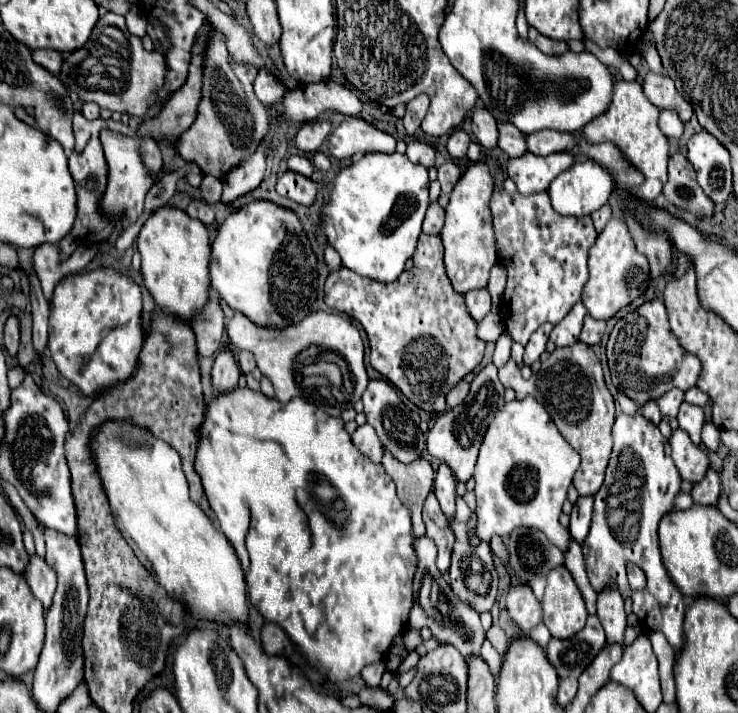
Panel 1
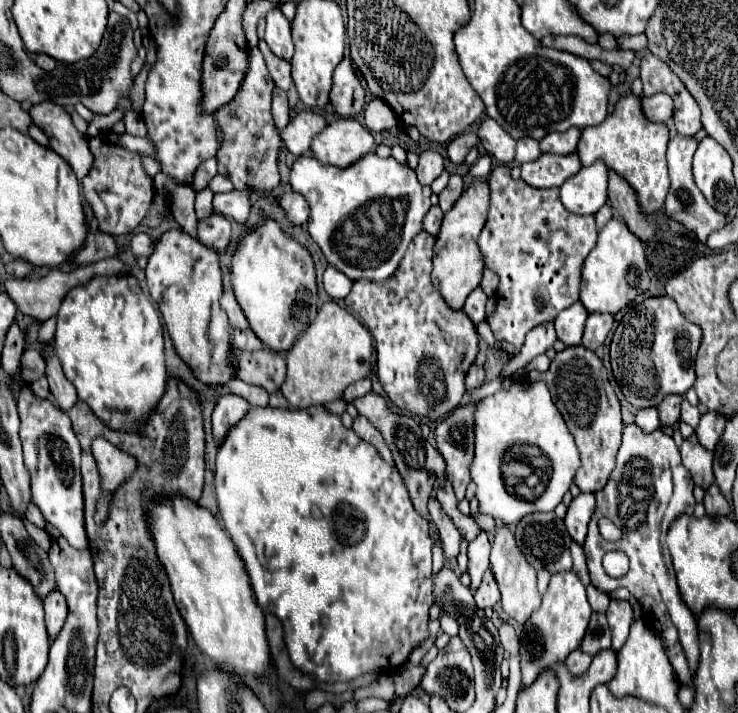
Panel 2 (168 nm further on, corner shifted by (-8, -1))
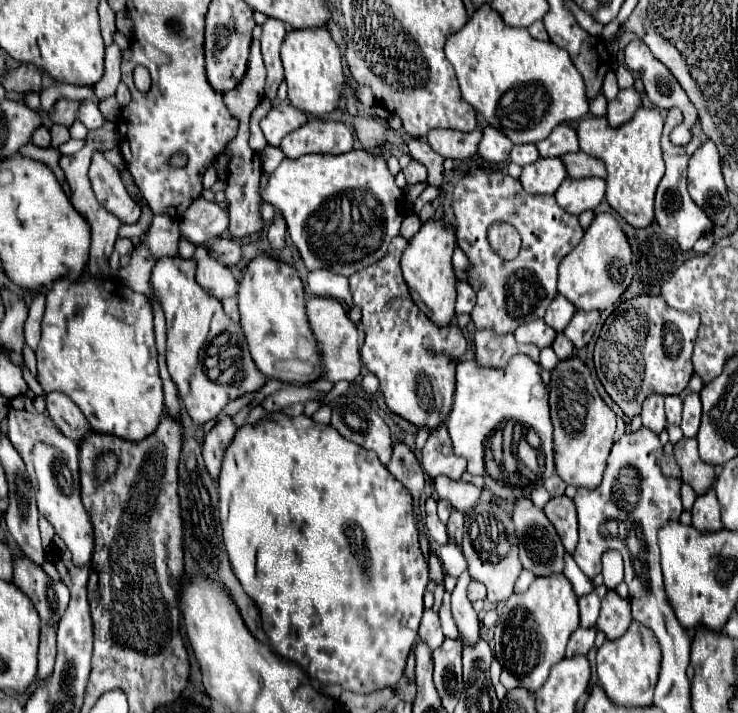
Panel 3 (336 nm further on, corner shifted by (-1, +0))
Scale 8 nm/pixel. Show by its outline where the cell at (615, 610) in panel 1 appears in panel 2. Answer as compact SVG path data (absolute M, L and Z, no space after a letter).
M610 600L610 606L606 610L608 626L612 633L612 648L622 648L624 640L628 638L630 624L634 621L633 609L626 600Z

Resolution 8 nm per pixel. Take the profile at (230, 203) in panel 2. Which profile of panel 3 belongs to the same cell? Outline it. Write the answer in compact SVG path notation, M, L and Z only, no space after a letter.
M197 197L181 219L181 235L191 243L203 245L207 239L217 235L227 235L229 213L213 201Z

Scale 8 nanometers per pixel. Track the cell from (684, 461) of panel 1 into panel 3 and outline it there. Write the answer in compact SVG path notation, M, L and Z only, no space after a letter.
M683 437L679 443L675 443L673 455L681 467L683 483L691 485L697 495L705 493L715 483L715 469L709 463L701 461L701 457L697 453L697 441L695 439Z

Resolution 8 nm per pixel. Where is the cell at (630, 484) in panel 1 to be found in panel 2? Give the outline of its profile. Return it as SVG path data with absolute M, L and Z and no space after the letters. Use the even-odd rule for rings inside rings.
M628 424L624 428L624 434L622 434L622 446L618 450L618 464L616 468L612 470L610 478L608 478L608 484L594 492L596 496L596 508L594 508L594 514L590 518L590 524L588 524L588 536L586 536L586 542L584 542L584 554L586 554L586 562L588 562L588 574L590 574L590 582L592 586L596 586L598 590L602 592L612 592L620 586L626 586L630 590L630 594L642 604L642 610L646 614L646 620L654 626L654 630L660 634L660 638L664 640L666 648L668 648L668 658L670 658L670 664L674 666L676 670L676 676L678 676L678 682L682 686L688 686L696 674L696 668L698 668L698 660L700 660L700 650L698 650L698 628L696 628L696 618L694 614L690 612L690 608L680 600L680 594L678 594L678 588L676 588L676 578L674 578L674 568L672 568L672 558L670 558L670 552L666 548L666 532L670 528L670 524L682 516L682 514L692 514L694 512L694 496L692 496L692 488L694 488L694 480L690 476L690 472L682 466L680 462L680 450L676 448L674 440L670 436L666 436L660 428L650 432L650 434L644 434L636 424ZM674 480L680 480L680 486L676 488L674 486ZM606 516L610 520L614 520L620 530L622 530L622 538L618 542L608 542L600 536L600 530L598 530L598 520ZM610 550L624 550L630 558L630 572L622 578L610 578L606 572L604 572L604 566L602 566L602 556Z

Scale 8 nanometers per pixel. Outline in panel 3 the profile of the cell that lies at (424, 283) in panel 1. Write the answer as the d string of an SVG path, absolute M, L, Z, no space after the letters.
M401 235L395 237L393 243L389 245L389 253L385 255L385 259L381 259L373 267L365 267L363 271L349 277L351 303L361 307L361 325L365 329L361 361L363 361L365 369L379 379L379 391L383 393L387 407L393 413L415 423L417 427L427 425L429 429L435 429L437 425L445 423L445 419L451 411L453 387L455 387L455 367L467 349L467 341L463 337L463 331L455 323L439 327L425 313L421 313L419 307L413 303L413 299L409 295L409 287L407 287L407 283L401 275L401 267L399 267L405 245L409 245L409 241L405 241Z

